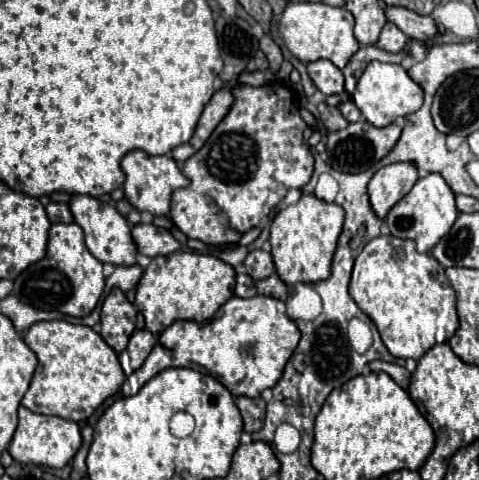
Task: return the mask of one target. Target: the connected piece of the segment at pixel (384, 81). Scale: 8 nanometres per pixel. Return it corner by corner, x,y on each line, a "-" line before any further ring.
371,61
365,67
361,79
357,81
357,89
351,97
359,111
363,113
363,117
375,127
385,127
393,123
397,117
415,113
423,105
423,89
407,75
407,71
401,65
381,61

